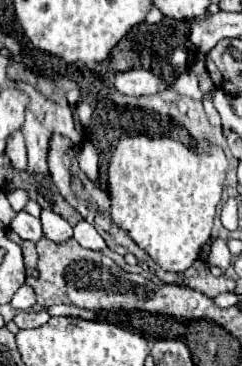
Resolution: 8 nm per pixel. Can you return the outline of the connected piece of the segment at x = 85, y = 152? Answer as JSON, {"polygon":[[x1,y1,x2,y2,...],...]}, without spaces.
{"polygon":[[85,141,79,153,79,167,81,171,95,183,97,181,97,173,99,173,99,151,95,147,95,143]]}

